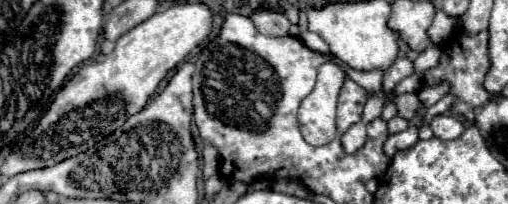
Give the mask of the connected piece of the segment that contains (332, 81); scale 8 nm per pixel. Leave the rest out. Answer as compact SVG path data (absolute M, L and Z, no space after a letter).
M335 63L319 67L315 89L299 105L299 131L309 145L329 143L335 129L335 105L345 73Z

